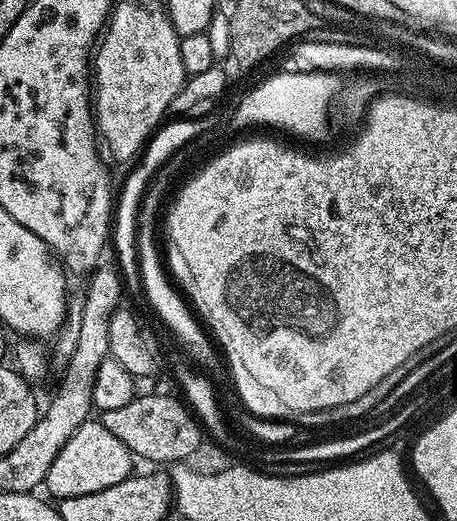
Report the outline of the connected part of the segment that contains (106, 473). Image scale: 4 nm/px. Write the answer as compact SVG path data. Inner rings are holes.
M103 421L83 423L78 433L74 433L74 437L62 445L62 453L54 457L54 465L50 465L46 480L47 494L56 495L55 498L61 500L110 489L110 485L118 485L118 481L133 474L132 463L134 464L132 452L126 449L126 445L122 445L122 441L118 441L118 437L114 437L114 433L110 433L110 429L106 429Z

